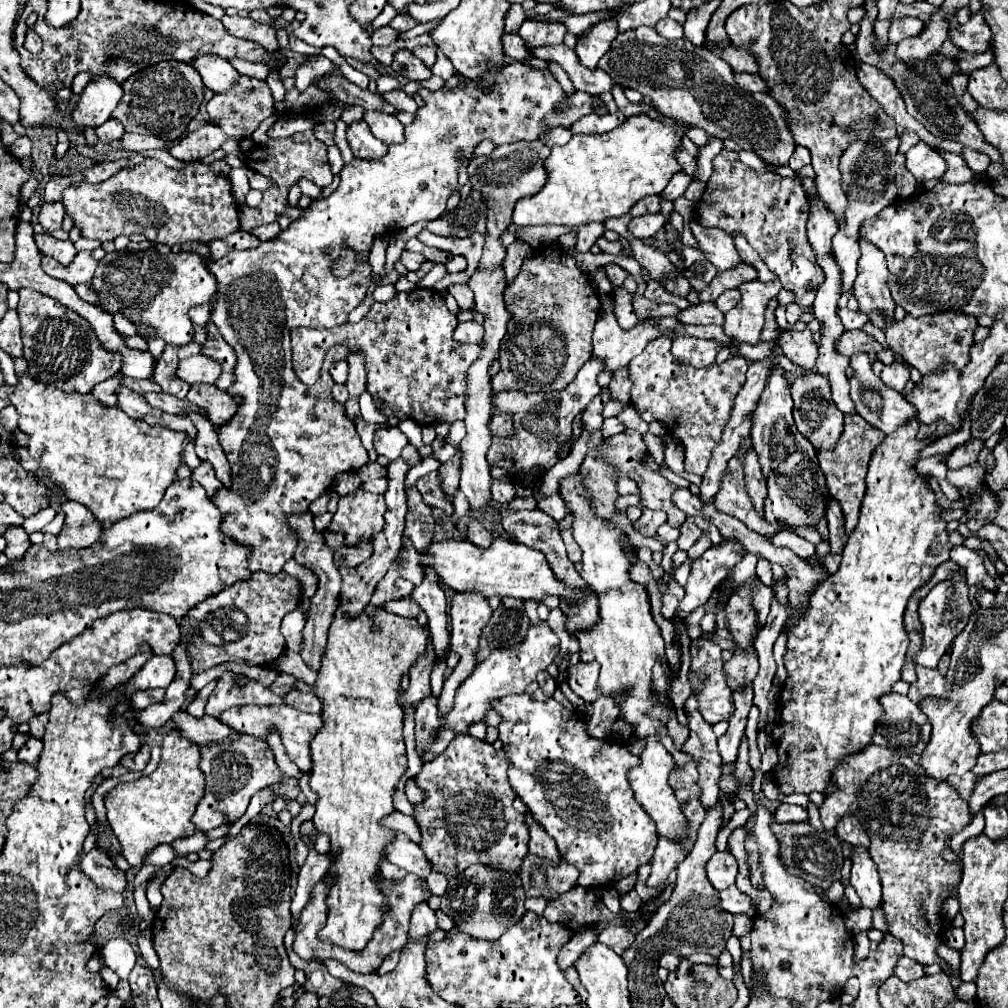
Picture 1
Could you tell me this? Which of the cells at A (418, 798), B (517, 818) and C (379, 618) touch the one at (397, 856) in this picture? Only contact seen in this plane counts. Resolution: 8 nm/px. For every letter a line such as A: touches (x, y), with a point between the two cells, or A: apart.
A: apart
B: touches (426, 857)
C: touches (388, 846)

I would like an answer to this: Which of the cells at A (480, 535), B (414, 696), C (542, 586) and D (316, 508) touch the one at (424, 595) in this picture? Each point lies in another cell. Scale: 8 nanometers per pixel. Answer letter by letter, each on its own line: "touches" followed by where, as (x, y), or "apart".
A: apart
B: touches (433, 646)
C: touches (422, 574)
D: apart

